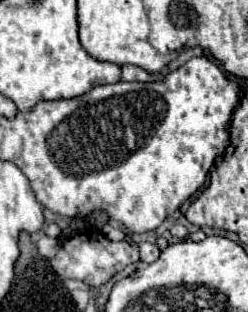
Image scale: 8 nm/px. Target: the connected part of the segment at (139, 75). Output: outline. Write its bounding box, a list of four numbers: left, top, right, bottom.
[122,65,164,83]

